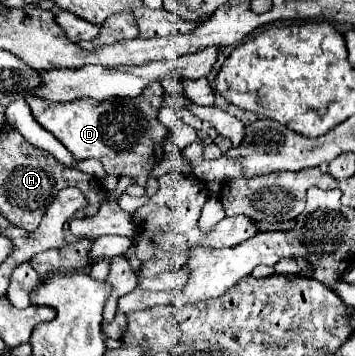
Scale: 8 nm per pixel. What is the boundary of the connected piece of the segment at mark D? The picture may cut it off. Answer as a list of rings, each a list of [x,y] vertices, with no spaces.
[[[31,97],[27,103],[37,123],[53,133],[75,159],[97,159],[109,175],[129,175],[145,187],[151,169],[165,155],[163,143],[167,139],[167,129],[161,123],[149,125],[139,107],[129,99],[119,97],[113,101],[95,101],[87,97],[67,103],[51,103],[39,97]]]

